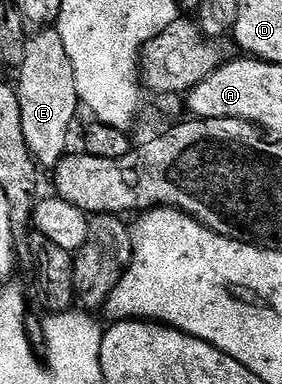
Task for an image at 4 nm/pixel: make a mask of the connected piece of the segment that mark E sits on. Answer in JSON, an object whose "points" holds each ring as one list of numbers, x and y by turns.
{"points":[[48,26,36,31,28,39,25,46,25,62,17,65,17,72,19,72,17,91,21,102,21,130,25,130,25,146,29,146,29,154,40,169,53,170,63,157,68,155,67,139,71,136,75,115,81,112,77,82,73,78,73,62,69,62,69,54,65,54,65,42,61,42,61,34,54,27]]}

